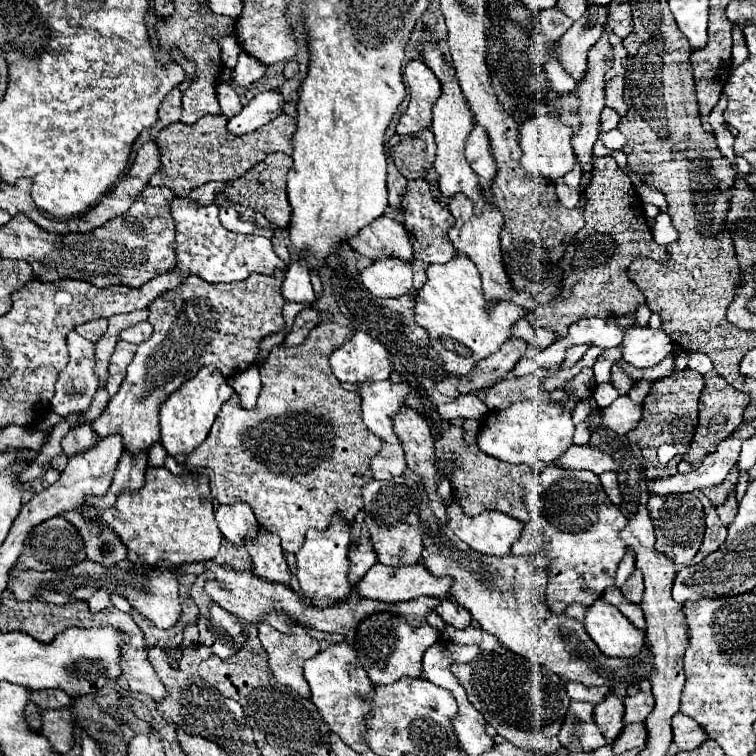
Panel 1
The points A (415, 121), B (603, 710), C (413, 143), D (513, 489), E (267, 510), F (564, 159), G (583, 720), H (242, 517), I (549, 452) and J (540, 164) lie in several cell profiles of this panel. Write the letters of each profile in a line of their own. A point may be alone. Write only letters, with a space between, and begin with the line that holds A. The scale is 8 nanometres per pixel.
A
B
C
D
E
F J
G
H
I

